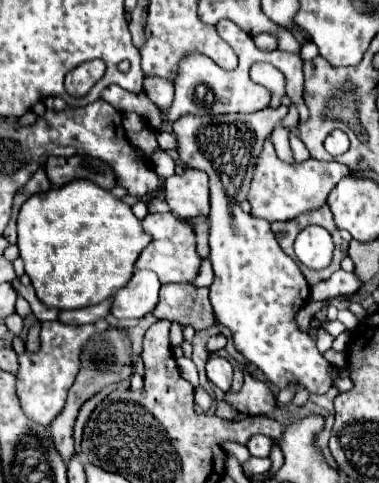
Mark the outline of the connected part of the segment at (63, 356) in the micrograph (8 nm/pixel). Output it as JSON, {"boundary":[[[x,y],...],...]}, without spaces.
{"boundary":[[[58,320],[54,322],[42,322],[42,332],[40,340],[42,346],[36,354],[22,354],[18,356],[20,370],[16,374],[16,392],[22,404],[22,410],[28,418],[48,426],[52,418],[62,410],[65,405],[68,390],[74,383],[74,378],[80,370],[80,354],[84,342],[92,338],[92,334],[102,334],[108,328],[106,320],[98,320],[94,324],[60,324]]]}

